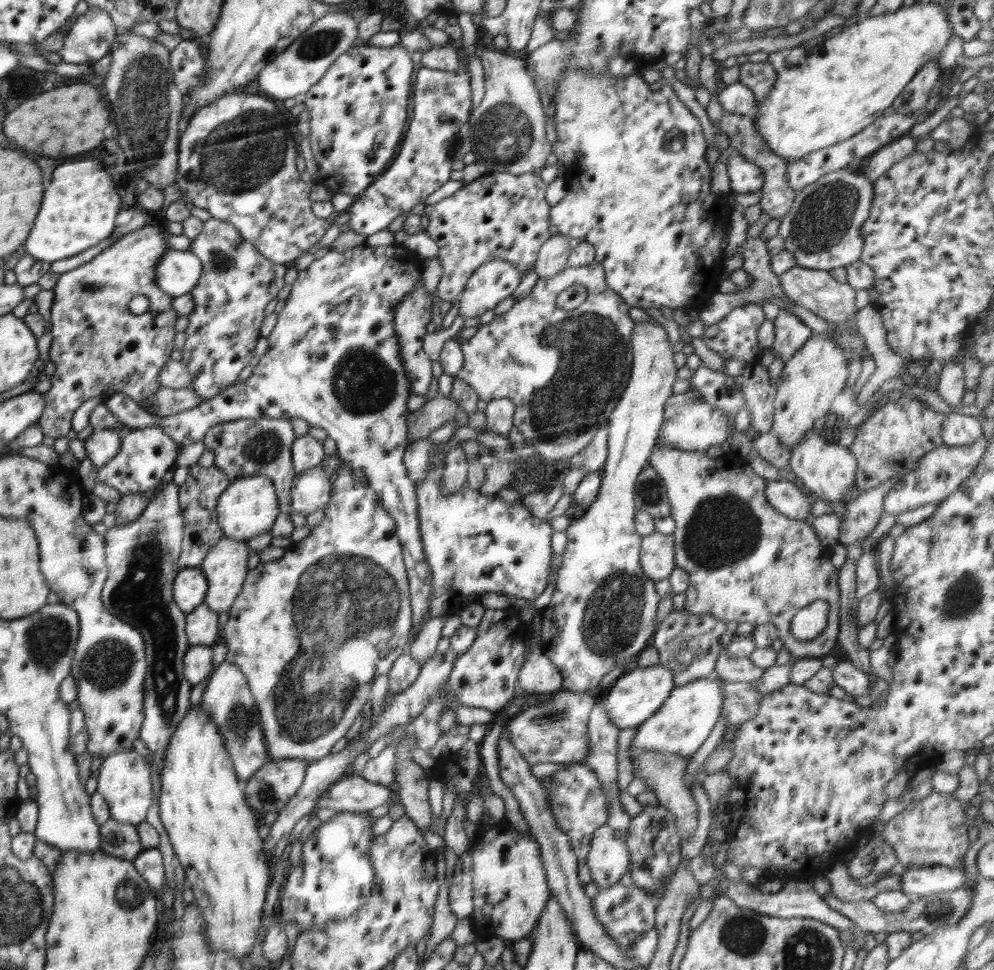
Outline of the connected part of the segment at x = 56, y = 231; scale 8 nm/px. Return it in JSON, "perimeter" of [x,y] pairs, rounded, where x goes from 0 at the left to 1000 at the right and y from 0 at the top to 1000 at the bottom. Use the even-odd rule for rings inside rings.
{"perimeter":[[[78,165],[54,175],[48,202],[44,202],[44,214],[40,214],[40,227],[36,227],[36,235],[32,235],[32,247],[24,252],[28,263],[53,271],[85,260],[113,241],[123,206],[117,200],[111,179],[103,173],[101,165]]]}

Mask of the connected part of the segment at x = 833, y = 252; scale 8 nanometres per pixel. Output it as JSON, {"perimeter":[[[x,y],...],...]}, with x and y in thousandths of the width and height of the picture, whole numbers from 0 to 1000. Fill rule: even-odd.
{"perimeter":[[[853,171],[827,180],[821,188],[801,199],[795,211],[795,218],[789,222],[783,237],[783,243],[789,245],[789,256],[796,260],[800,272],[806,276],[835,279],[837,276],[850,275],[865,266],[868,255],[866,239],[873,225],[877,205],[880,204],[878,188],[869,181],[868,174],[853,174]]]}

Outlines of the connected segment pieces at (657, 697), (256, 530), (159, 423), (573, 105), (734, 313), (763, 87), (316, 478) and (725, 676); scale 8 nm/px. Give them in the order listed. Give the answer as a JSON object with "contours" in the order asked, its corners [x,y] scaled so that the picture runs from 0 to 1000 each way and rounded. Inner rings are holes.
{"contours":[[[[660,685],[660,687],[644,689],[636,686],[617,703],[614,713],[607,722],[608,734],[612,736],[614,744],[624,753],[643,749],[668,726],[678,708],[676,691],[672,691],[670,687]]],[[[259,490],[233,497],[219,513],[217,530],[226,555],[249,559],[255,554],[270,549],[282,530],[274,495],[270,491]]],[[[366,249],[356,256],[348,258],[346,262],[338,262],[336,257],[332,256],[332,259],[328,260],[323,266],[317,267],[313,274],[310,274],[309,278],[300,281],[300,286],[294,294],[294,299],[287,309],[286,318],[279,324],[280,332],[278,333],[276,339],[273,341],[272,345],[268,348],[270,354],[272,354],[272,359],[268,361],[266,367],[262,367],[260,375],[254,380],[254,386],[248,392],[239,393],[237,392],[229,400],[226,400],[221,406],[215,408],[211,412],[203,413],[200,418],[195,421],[184,423],[183,425],[163,429],[163,428],[153,428],[149,424],[141,421],[139,415],[135,414],[131,409],[128,409],[125,405],[119,405],[113,407],[109,412],[107,412],[106,418],[117,428],[119,435],[123,435],[126,439],[139,442],[145,441],[147,439],[156,439],[163,441],[165,445],[173,454],[181,459],[193,458],[195,456],[204,455],[204,451],[211,443],[211,441],[219,436],[224,436],[227,434],[237,433],[240,431],[281,431],[290,432],[291,434],[298,431],[304,431],[309,433],[313,439],[318,439],[326,441],[329,445],[329,451],[334,452],[338,456],[338,466],[343,472],[346,478],[352,480],[354,485],[364,485],[366,487],[366,499],[373,502],[380,511],[382,515],[382,521],[389,527],[389,530],[397,536],[398,540],[398,552],[402,557],[402,562],[404,565],[405,578],[409,588],[409,595],[411,598],[411,616],[413,618],[413,633],[414,633],[414,645],[421,646],[421,652],[416,654],[416,659],[423,653],[425,644],[429,642],[427,638],[428,632],[432,629],[432,616],[435,613],[435,592],[431,579],[429,579],[429,573],[427,573],[423,546],[422,546],[422,535],[421,535],[421,522],[420,512],[418,509],[418,498],[411,493],[409,481],[405,478],[406,466],[408,466],[408,460],[412,457],[410,454],[410,438],[408,438],[408,431],[410,431],[410,408],[412,408],[412,391],[408,388],[408,380],[406,380],[406,374],[404,374],[404,368],[400,365],[402,361],[402,356],[400,356],[400,345],[396,341],[396,326],[398,326],[398,315],[408,307],[408,303],[412,303],[419,295],[419,291],[423,289],[425,278],[424,278],[424,268],[421,267],[420,263],[412,258],[409,258],[406,254],[396,251],[394,253],[386,254],[373,254],[372,252]]],[[[572,70],[572,72],[565,73],[563,75],[563,84],[561,84],[561,90],[559,93],[555,94],[554,97],[557,96],[557,113],[559,113],[559,120],[557,120],[556,124],[559,128],[559,138],[561,141],[559,142],[559,147],[555,148],[555,158],[557,161],[561,163],[562,166],[565,166],[567,171],[569,171],[569,180],[567,187],[569,189],[569,199],[566,202],[566,205],[563,208],[559,209],[557,212],[553,214],[553,231],[561,234],[562,241],[565,241],[572,246],[574,245],[584,245],[586,249],[593,249],[598,253],[599,256],[599,270],[602,270],[609,279],[609,288],[612,297],[615,297],[618,301],[622,302],[627,308],[628,311],[636,318],[645,318],[648,320],[652,320],[652,318],[676,318],[676,320],[680,320],[680,318],[690,318],[690,320],[702,320],[706,319],[706,315],[714,308],[714,305],[723,304],[722,293],[726,291],[728,288],[728,274],[732,268],[732,265],[728,263],[728,249],[730,249],[731,245],[731,220],[729,213],[727,213],[727,218],[723,218],[724,212],[726,211],[727,206],[725,206],[720,199],[716,198],[716,176],[714,176],[714,171],[712,170],[712,166],[708,160],[709,154],[712,153],[712,146],[710,146],[710,142],[708,142],[707,134],[705,132],[705,128],[703,124],[696,119],[696,115],[684,104],[680,96],[676,92],[676,87],[672,87],[671,89],[667,89],[663,92],[663,94],[656,94],[654,92],[654,88],[646,81],[646,77],[643,72],[640,72],[634,78],[623,79],[620,81],[618,77],[613,75],[612,73],[608,73],[608,76],[604,77],[596,77],[594,78],[594,73],[585,72],[585,70]]],[[[761,312],[738,318],[720,334],[712,335],[705,349],[728,371],[742,369],[755,373],[768,363],[762,342],[770,328],[767,315]]],[[[752,63],[744,68],[743,84],[757,92],[761,106],[763,106],[769,102],[769,98],[775,96],[781,84],[781,74],[773,63],[763,64],[763,66]]],[[[326,481],[313,482],[295,496],[292,525],[305,531],[326,525],[333,513],[332,487]]],[[[730,667],[722,674],[722,680],[718,688],[718,696],[733,704],[757,703],[767,700],[770,689],[761,687],[754,678],[734,678]]]]}

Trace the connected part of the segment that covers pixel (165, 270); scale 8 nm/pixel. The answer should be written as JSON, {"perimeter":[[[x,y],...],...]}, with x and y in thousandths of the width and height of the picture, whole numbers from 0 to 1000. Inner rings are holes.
{"perimeter":[[[169,257],[158,268],[155,276],[155,289],[159,297],[171,305],[183,305],[190,302],[203,281],[201,266],[187,258]]]}

